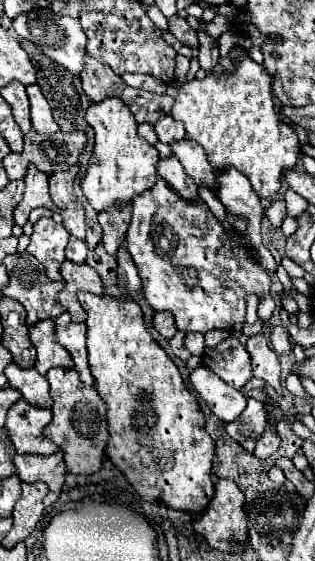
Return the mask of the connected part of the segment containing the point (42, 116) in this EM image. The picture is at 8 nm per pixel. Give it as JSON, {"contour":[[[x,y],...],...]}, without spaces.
{"contour":[[[37,84],[27,86],[27,96],[29,96],[29,102],[31,102],[31,122],[33,122],[33,128],[37,132],[45,132],[45,134],[59,132],[61,126],[55,122],[51,106],[49,106],[47,98],[43,96],[41,88]]]}

